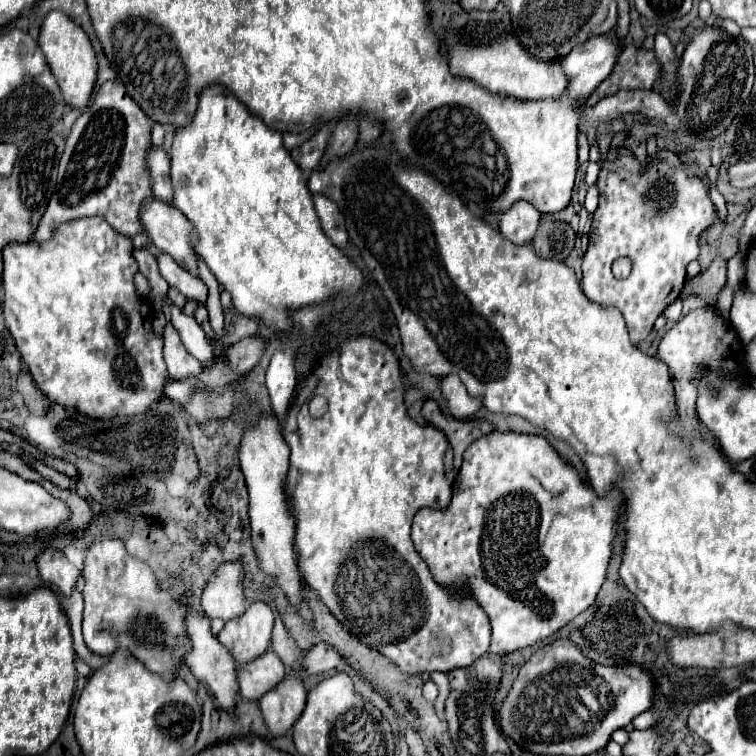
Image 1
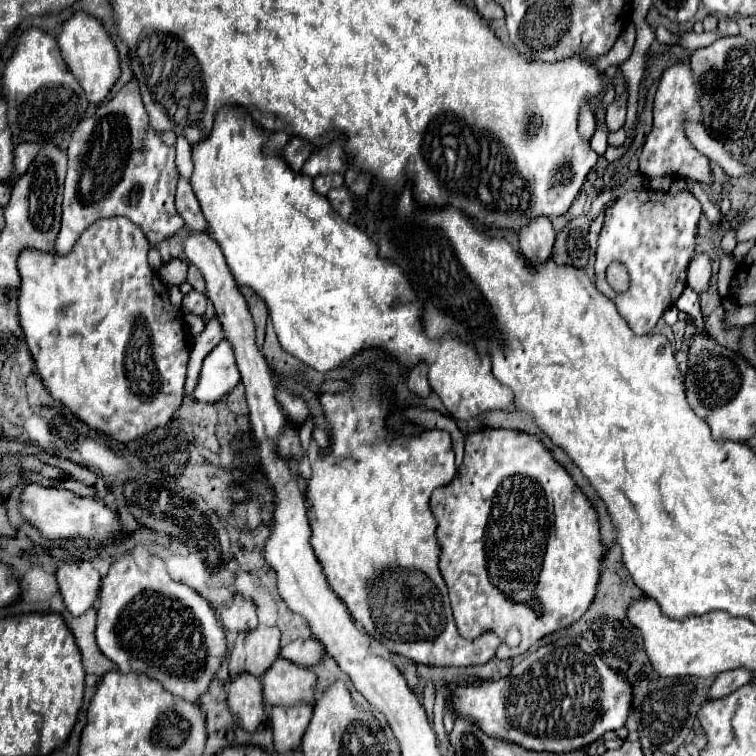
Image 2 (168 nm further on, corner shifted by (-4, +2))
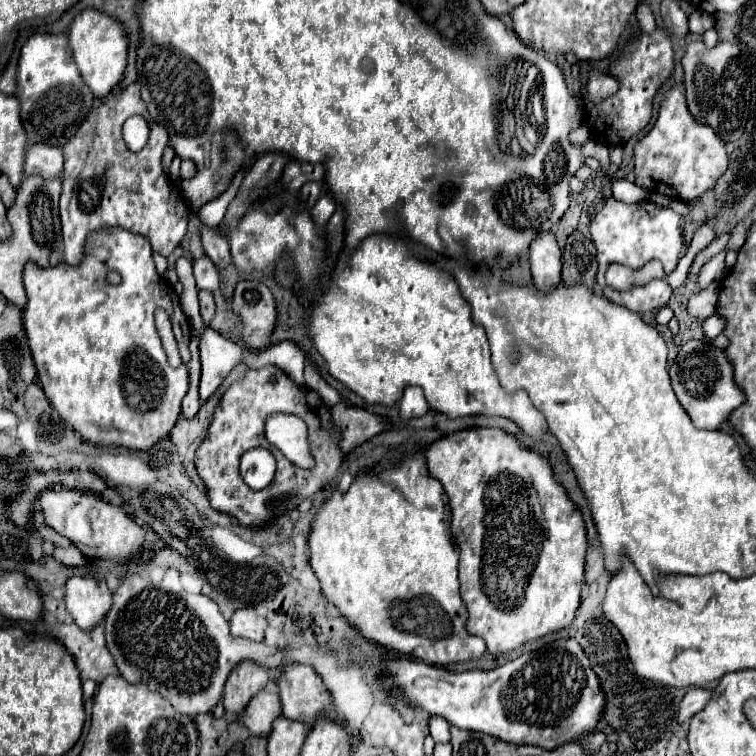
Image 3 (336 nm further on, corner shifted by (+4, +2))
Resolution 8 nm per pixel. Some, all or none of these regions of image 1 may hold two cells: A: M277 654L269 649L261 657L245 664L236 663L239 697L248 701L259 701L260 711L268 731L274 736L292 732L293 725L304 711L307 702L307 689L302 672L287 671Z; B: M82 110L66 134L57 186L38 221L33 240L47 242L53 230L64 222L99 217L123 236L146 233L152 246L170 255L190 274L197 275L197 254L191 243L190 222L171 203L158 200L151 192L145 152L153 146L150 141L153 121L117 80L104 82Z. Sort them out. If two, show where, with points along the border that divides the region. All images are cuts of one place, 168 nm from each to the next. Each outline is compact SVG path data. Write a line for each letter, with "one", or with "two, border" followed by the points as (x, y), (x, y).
A: two, border (287, 671), (273, 686), (259, 700)
B: two, border (152, 197), (145, 198), (140, 203), (137, 211), (143, 231)

